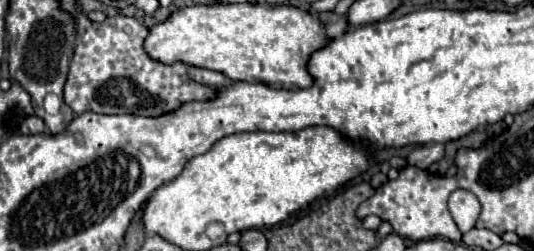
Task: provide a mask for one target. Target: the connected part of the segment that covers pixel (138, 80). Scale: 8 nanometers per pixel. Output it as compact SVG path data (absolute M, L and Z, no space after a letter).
M113 16L105 22L91 24L89 30L81 36L75 56L71 60L71 70L65 84L65 104L77 116L79 112L97 112L97 114L141 114L141 116L161 116L163 112L175 110L183 102L205 100L215 94L213 88L195 84L187 76L185 64L161 64L151 60L143 50L143 40L147 36L147 28L141 26L139 20L129 16Z

